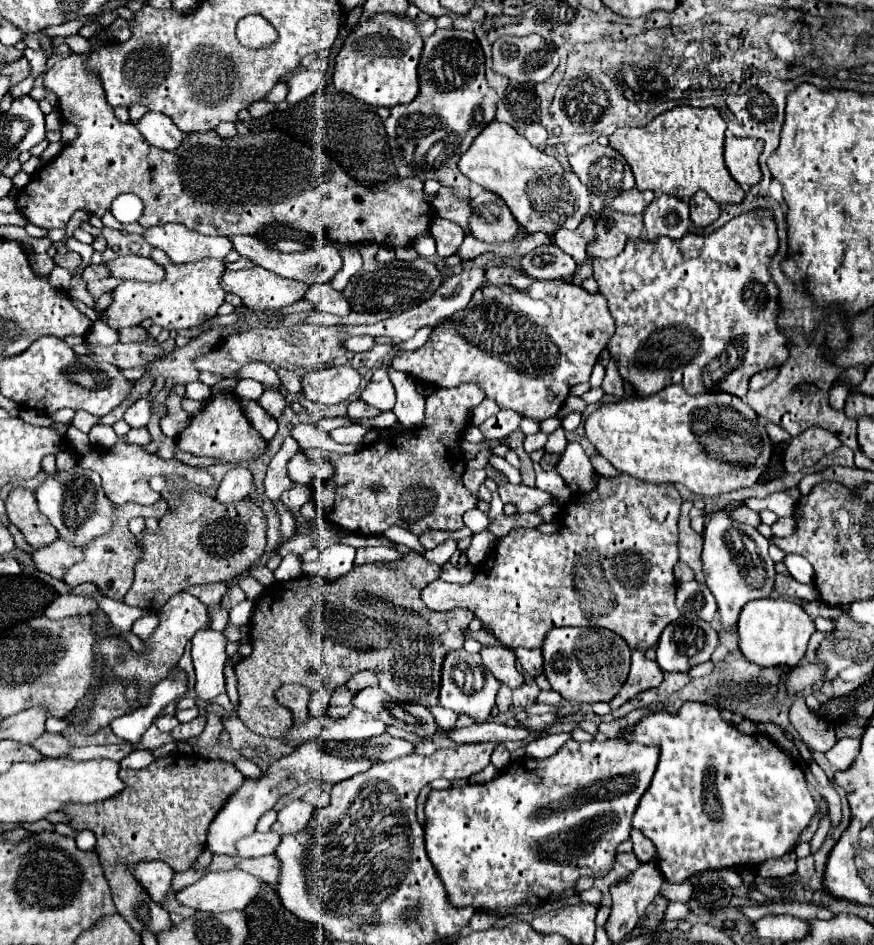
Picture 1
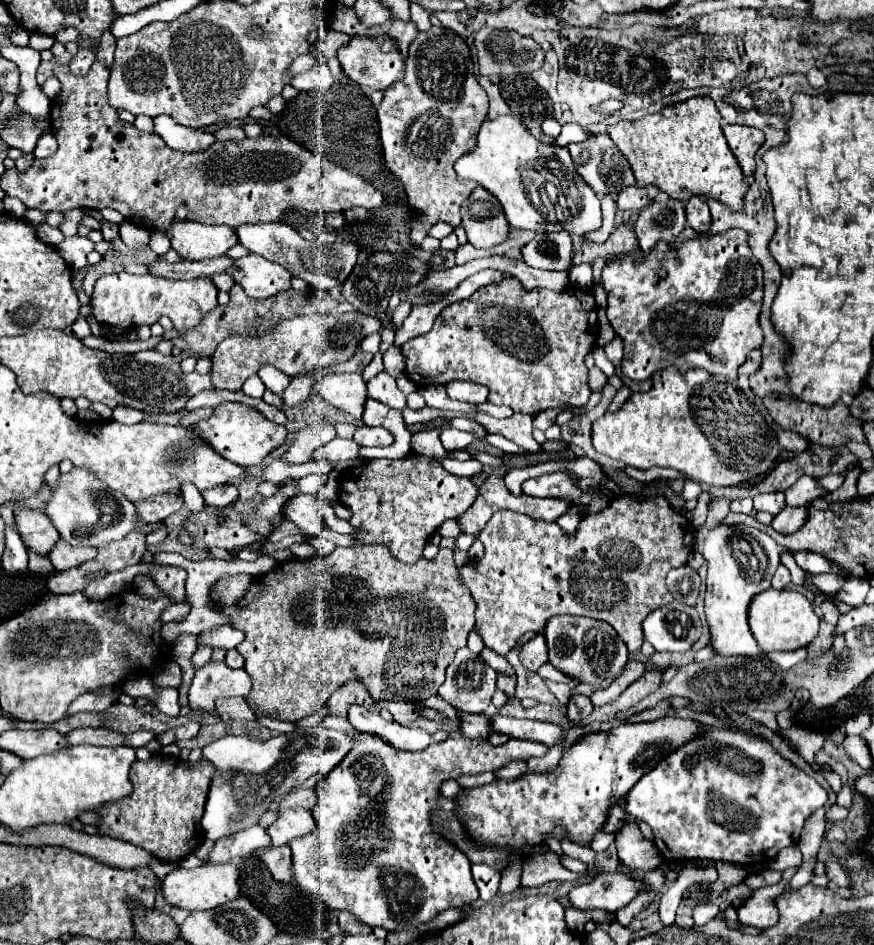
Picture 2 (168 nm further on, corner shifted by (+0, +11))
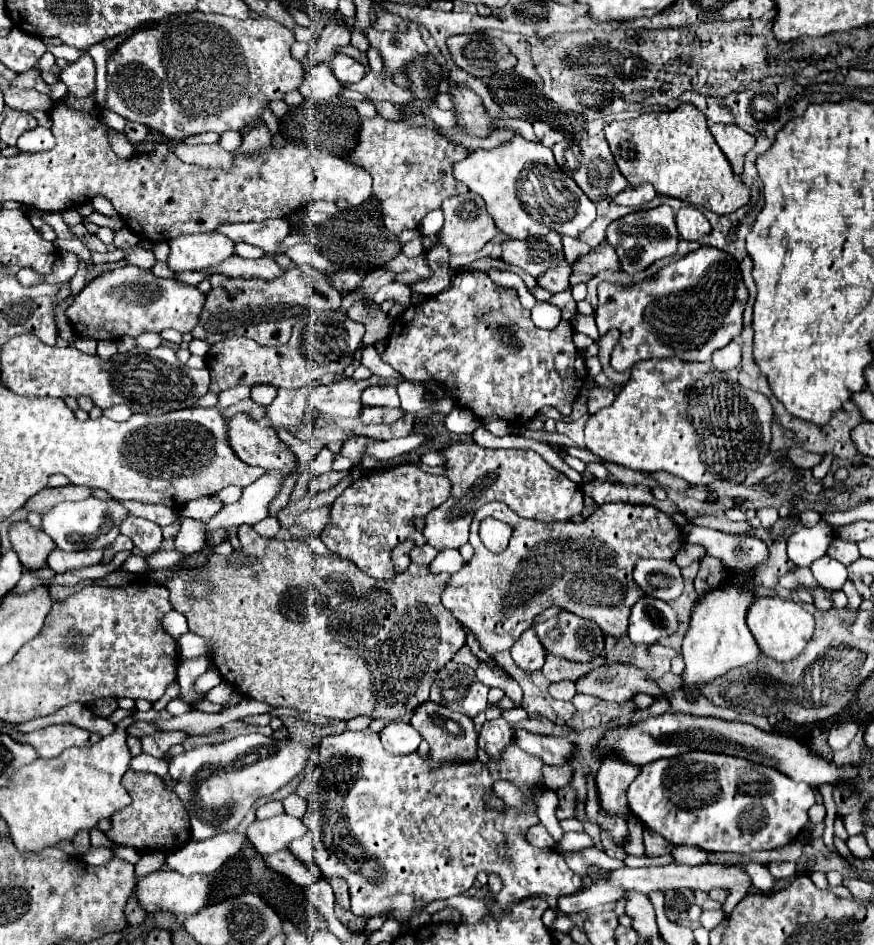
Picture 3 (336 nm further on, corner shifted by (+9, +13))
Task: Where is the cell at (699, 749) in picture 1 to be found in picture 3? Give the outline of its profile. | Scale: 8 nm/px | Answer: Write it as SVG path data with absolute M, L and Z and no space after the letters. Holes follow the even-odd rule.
M692 751L672 759L652 761L642 767L642 773L628 789L628 805L646 827L674 845L694 845L704 851L748 853L788 845L808 823L808 811L814 803L816 791L806 783L796 783L772 767L708 751Z

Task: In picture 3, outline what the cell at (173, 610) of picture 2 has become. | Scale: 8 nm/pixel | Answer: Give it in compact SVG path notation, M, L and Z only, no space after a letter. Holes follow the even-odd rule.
M170 611L168 615L164 615L162 619L166 633L170 633L174 639L182 637L184 633L188 633L188 625L186 625L186 617L178 611Z

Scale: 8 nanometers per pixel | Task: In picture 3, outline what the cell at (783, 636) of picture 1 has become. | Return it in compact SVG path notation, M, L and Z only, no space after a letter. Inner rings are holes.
M762 597L748 607L748 629L752 631L760 651L774 661L792 661L806 647L808 639L814 635L814 617L800 603L780 599L780 597Z

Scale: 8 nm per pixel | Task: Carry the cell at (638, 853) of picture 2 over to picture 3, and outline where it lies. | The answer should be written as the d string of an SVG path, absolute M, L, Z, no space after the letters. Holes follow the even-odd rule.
M606 755L602 761L602 767L596 775L598 795L602 801L604 811L610 815L628 817L628 801L626 791L628 783L640 775L640 767L632 767L632 763L620 763L620 759L612 759L612 755Z

